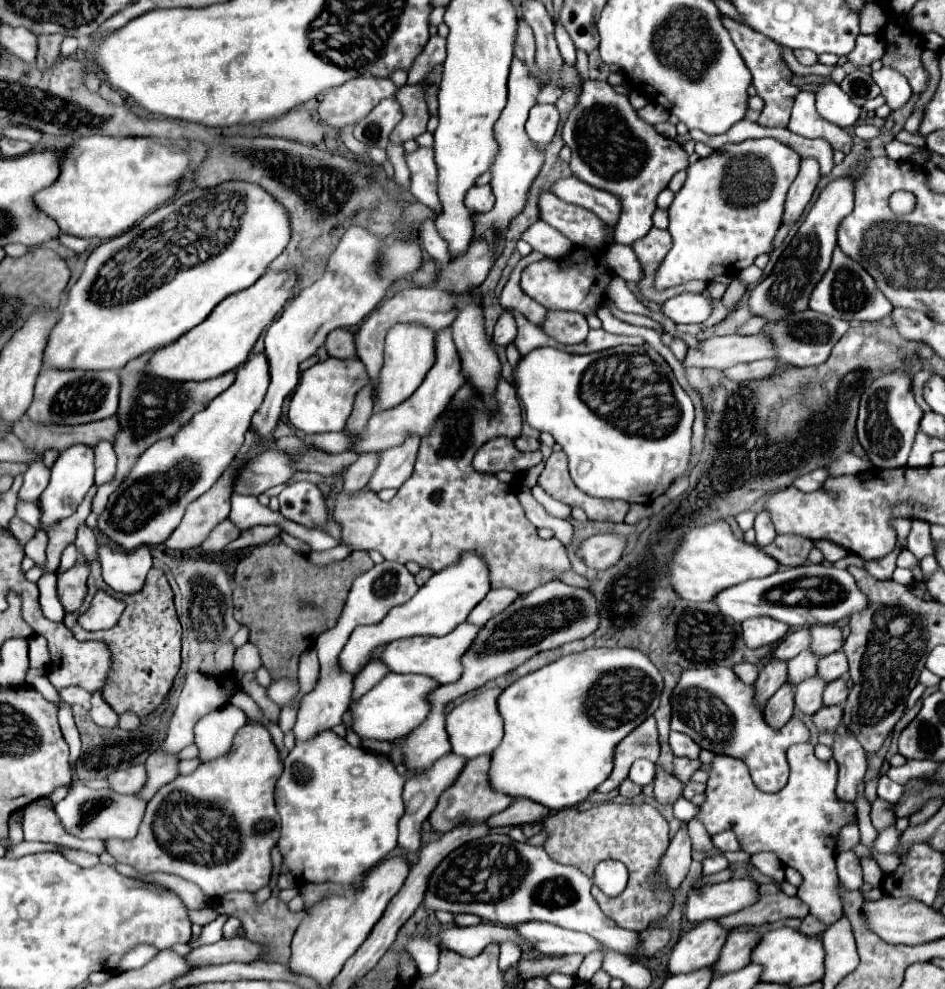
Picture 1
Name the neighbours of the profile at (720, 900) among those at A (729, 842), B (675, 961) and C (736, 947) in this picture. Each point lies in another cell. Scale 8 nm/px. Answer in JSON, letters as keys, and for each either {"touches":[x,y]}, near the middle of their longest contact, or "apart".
{"A":"apart","B":{"touches":[706,919]},"C":"apart"}

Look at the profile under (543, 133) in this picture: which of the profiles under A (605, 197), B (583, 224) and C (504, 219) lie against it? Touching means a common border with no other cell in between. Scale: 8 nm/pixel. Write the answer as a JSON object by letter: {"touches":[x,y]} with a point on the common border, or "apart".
{"A":"apart","B":"apart","C":{"touches":[526,131]}}

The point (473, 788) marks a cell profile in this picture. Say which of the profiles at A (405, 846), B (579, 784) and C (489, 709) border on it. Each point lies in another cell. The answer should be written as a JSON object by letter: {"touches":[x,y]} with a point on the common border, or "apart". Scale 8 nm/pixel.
{"A":{"touches":[446,789]},"B":{"touches":[492,786]},"C":{"touches":[479,755]}}

